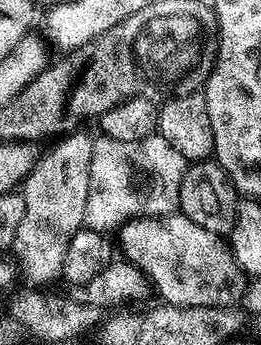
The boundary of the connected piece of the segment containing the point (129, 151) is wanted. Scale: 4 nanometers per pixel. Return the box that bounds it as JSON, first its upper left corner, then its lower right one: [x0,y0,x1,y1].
[84,134,186,233]

